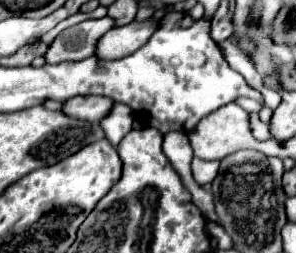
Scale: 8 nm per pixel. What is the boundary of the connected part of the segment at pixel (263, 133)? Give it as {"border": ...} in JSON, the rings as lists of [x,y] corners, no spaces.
{"border":[[[251,114],[251,132],[253,132],[253,136],[255,136],[257,140],[269,140],[269,138],[271,138],[271,136],[269,136],[269,126],[263,124],[257,114]]]}

